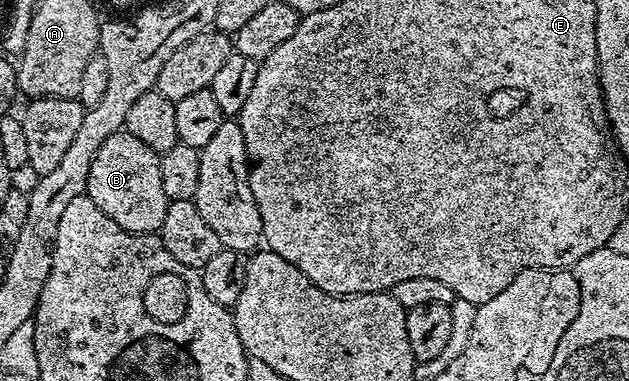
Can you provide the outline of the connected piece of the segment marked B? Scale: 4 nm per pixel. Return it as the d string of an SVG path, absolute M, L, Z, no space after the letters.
M127 131L112 133L94 155L86 196L94 199L98 211L110 215L118 227L131 233L156 233L162 227L162 219L166 219L169 203L166 191L162 191L160 154Z

